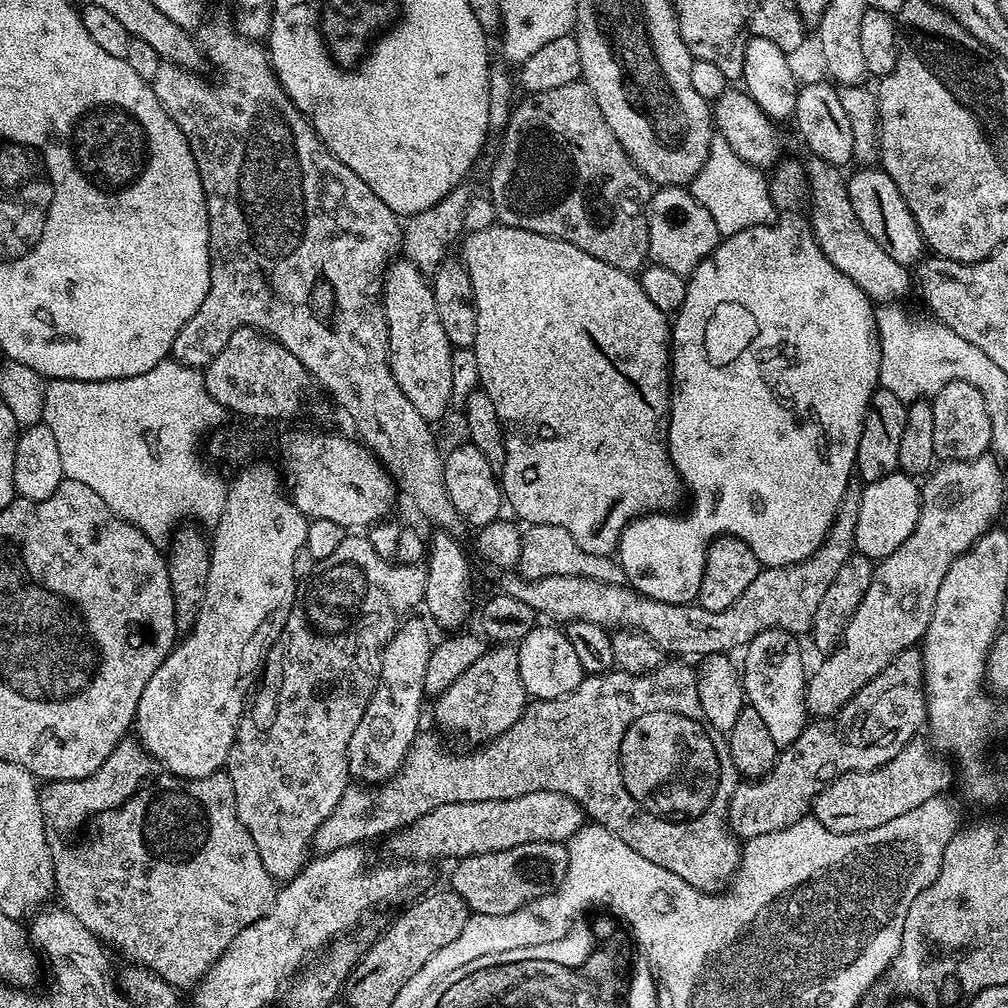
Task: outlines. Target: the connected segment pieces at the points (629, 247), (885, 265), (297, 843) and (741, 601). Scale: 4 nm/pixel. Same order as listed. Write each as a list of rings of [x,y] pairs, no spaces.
[[[578,79],[555,90],[533,92],[523,98],[521,104],[513,107],[508,124],[502,129],[504,141],[492,168],[495,219],[507,228],[521,228],[539,236],[565,240],[618,270],[639,273],[649,259],[646,209],[654,188],[629,160],[626,150],[622,150],[618,138],[614,138],[614,130],[606,126],[606,118],[602,110],[598,110],[590,86]]]
[[[809,159],[806,164],[807,195],[812,198],[812,232],[816,244],[827,258],[846,278],[850,278],[873,302],[896,302],[908,291],[913,291],[914,276],[905,265],[894,262],[858,222],[858,214],[850,206],[848,186],[841,169],[824,160]]]
[[[345,535],[344,541],[338,546],[334,554],[330,554],[329,557],[325,558],[322,564],[323,567],[321,568],[325,568],[321,572],[314,573],[305,584],[303,581],[302,589],[297,591],[296,600],[291,606],[291,613],[287,616],[287,620],[280,631],[281,634],[286,634],[286,629],[284,628],[290,628],[287,624],[290,624],[288,620],[292,620],[292,648],[304,648],[304,650],[296,652],[296,654],[292,654],[292,652],[290,654],[284,654],[284,652],[278,654],[276,652],[274,654],[276,648],[274,646],[270,648],[261,671],[258,687],[244,709],[239,726],[236,727],[236,740],[232,743],[232,749],[228,755],[226,765],[227,779],[233,786],[236,816],[240,819],[240,825],[245,828],[254,842],[254,846],[258,850],[258,858],[262,858],[262,866],[277,882],[292,880],[300,872],[301,868],[308,863],[312,839],[318,830],[318,826],[322,826],[322,822],[326,822],[326,818],[330,818],[334,806],[338,806],[338,802],[342,798],[344,789],[349,787],[348,743],[354,734],[354,730],[358,730],[358,722],[362,722],[362,714],[366,714],[366,706],[374,694],[376,683],[380,680],[380,654],[384,651],[384,647],[394,638],[396,629],[400,627],[402,617],[405,615],[405,613],[403,614],[404,608],[402,605],[392,604],[396,600],[396,595],[404,588],[404,576],[399,572],[401,569],[395,563],[389,562],[385,557],[378,555],[374,550],[374,546],[370,546],[367,535]]]
[[[849,483],[836,511],[832,529],[824,535],[820,548],[809,560],[789,564],[787,568],[764,568],[754,578],[754,582],[750,582],[742,598],[738,598],[734,606],[721,612],[711,612],[696,602],[658,602],[654,598],[646,598],[631,586],[607,584],[581,576],[547,576],[527,580],[519,574],[504,574],[501,575],[504,577],[501,578],[499,587],[510,594],[510,598],[526,602],[526,606],[533,608],[541,617],[553,616],[561,622],[581,620],[594,622],[609,630],[641,632],[665,654],[675,654],[680,658],[732,654],[735,648],[743,649],[762,632],[781,628],[784,632],[807,633],[811,629],[818,604],[825,597],[830,582],[834,581],[838,570],[854,554],[861,491],[859,483]]]

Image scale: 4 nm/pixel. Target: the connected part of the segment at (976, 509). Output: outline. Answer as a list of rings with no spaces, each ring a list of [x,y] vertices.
[[[985,454],[973,460],[949,460],[933,467],[923,481],[920,493],[920,517],[910,534],[910,538],[894,554],[875,565],[872,581],[861,604],[847,619],[838,643],[824,657],[816,668],[816,673],[806,680],[804,707],[816,718],[831,718],[847,704],[849,698],[890,663],[903,648],[919,645],[928,628],[928,618],[942,586],[942,578],[950,570],[953,560],[967,552],[983,532],[993,527],[996,515],[1004,504],[1004,472],[1000,460],[995,455]]]

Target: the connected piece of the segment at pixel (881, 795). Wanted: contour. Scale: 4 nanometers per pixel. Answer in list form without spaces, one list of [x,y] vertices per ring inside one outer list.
[[[904,746],[882,767],[872,772],[847,772],[828,784],[813,800],[812,814],[831,832],[854,833],[885,825],[893,818],[909,813],[908,747]]]

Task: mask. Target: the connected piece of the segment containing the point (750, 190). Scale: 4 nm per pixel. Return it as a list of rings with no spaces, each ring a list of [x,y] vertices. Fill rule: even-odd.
[[[716,134],[711,140],[711,150],[702,170],[691,182],[690,191],[692,196],[710,211],[720,234],[729,236],[754,225],[772,224],[777,221],[778,209],[770,198],[768,186],[769,181],[763,171],[738,158],[724,136]]]

